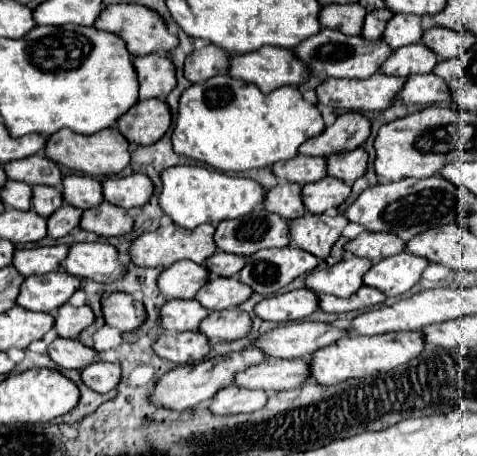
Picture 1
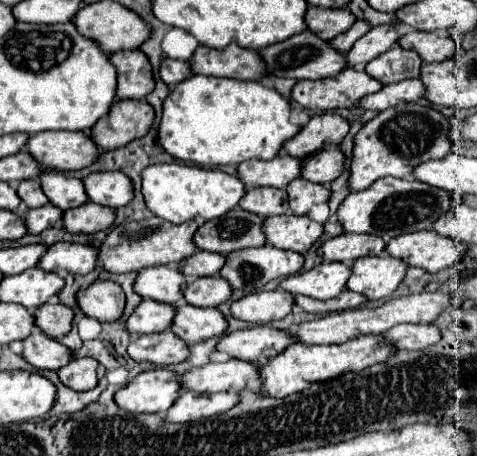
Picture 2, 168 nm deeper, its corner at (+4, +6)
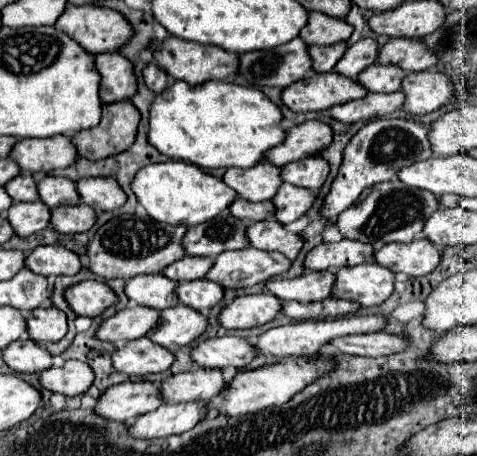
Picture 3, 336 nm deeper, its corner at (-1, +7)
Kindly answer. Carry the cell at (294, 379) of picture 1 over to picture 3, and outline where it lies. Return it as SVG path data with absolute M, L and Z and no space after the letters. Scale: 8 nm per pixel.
M197 368L195 372L181 372L169 376L159 386L159 396L163 402L193 402L193 400L209 400L217 392L225 388L225 378L221 370Z

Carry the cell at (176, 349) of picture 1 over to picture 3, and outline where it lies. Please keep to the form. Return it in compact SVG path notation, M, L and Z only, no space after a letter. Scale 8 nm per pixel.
M147 336L137 338L123 348L117 348L111 354L111 364L117 372L129 374L129 376L145 376L145 374L157 374L165 372L171 362L173 354L167 348L161 348L159 344L153 344Z

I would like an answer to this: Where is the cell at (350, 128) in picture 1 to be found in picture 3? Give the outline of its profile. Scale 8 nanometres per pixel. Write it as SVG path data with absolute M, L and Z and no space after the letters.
M309 120L299 126L293 126L285 140L263 156L267 162L275 164L277 168L283 168L289 162L307 158L307 156L317 156L321 150L325 150L333 140L333 130L319 120Z

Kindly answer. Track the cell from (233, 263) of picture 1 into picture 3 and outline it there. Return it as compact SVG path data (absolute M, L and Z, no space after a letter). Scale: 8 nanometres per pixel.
M183 256L181 260L177 260L169 268L165 268L165 272L161 272L161 274L167 276L169 280L175 280L175 282L199 280L199 278L203 278L209 272L211 266L213 266L213 260L211 258Z

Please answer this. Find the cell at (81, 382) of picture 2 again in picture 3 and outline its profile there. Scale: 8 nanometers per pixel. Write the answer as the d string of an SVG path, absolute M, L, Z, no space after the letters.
M67 360L55 364L39 374L39 382L45 390L63 396L79 396L93 384L93 370L79 360Z

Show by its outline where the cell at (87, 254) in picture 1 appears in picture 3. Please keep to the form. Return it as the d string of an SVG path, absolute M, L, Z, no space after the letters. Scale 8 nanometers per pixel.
M49 244L49 246L37 246L35 250L25 254L25 268L39 276L73 276L83 266L79 262L79 256L61 244Z

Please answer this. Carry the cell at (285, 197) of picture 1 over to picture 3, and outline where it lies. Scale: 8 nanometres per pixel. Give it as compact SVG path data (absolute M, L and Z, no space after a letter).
M237 198L237 200L233 200L229 210L239 220L259 222L259 220L271 220L275 206L271 204L271 200L265 200L265 202L247 202L247 200Z

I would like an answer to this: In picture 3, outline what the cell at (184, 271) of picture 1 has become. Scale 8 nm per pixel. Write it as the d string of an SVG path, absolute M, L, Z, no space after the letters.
M147 274L135 276L125 284L125 294L139 306L165 310L177 304L175 296L177 282L161 276L161 274Z

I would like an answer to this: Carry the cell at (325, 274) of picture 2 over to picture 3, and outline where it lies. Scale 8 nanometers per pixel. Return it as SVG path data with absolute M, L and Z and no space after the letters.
M303 272L291 280L267 280L265 290L279 300L319 302L331 296L333 282L333 272Z

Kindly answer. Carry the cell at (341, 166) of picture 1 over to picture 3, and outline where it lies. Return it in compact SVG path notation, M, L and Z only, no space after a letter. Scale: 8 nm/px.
M321 156L303 158L303 160L291 162L281 168L283 182L301 186L301 188L309 188L313 192L317 192L323 186L327 174L329 174L329 164Z

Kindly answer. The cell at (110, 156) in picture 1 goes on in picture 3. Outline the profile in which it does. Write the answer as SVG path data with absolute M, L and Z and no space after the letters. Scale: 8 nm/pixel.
M53 136L45 140L37 138L17 140L9 156L17 162L19 170L27 174L35 172L47 174L49 170L55 168L67 168L73 164L73 160L77 160L77 152L69 138L65 136Z

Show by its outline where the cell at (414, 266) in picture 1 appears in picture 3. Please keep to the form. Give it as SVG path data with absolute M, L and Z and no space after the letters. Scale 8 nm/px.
M359 264L335 272L331 298L351 300L363 308L379 306L393 292L393 272L379 264Z

